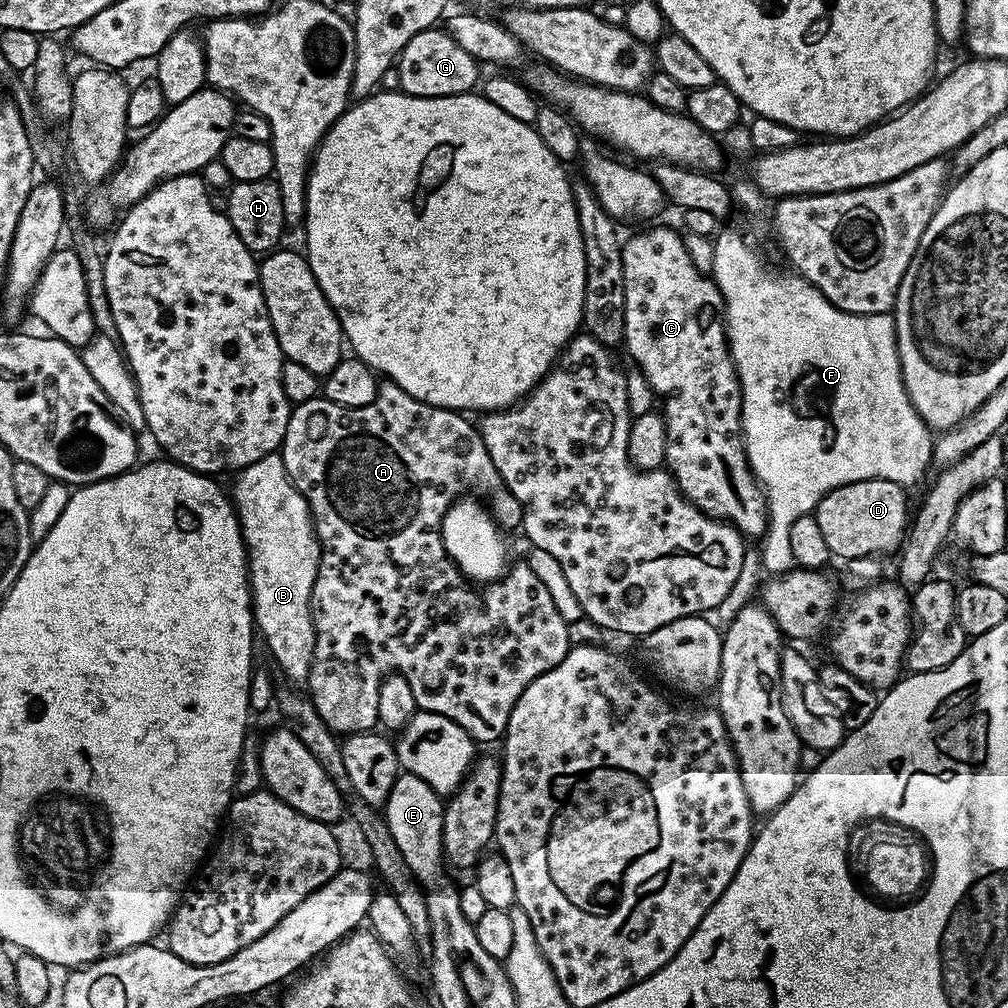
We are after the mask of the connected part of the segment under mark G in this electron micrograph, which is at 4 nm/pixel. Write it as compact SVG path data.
M433 26L414 34L414 38L410 38L410 42L406 42L394 67L400 83L399 91L405 92L408 96L425 96L426 98L462 96L471 93L475 89L472 87L475 86L476 79L478 79L477 84L481 79L480 69L482 69L478 61L468 54L447 30L440 26Z

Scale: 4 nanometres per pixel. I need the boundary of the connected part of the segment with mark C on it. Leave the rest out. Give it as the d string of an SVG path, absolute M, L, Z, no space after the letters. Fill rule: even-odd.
M648 228L645 232L634 233L629 240L628 237L625 239L622 244L622 278L624 279L624 338L622 344L623 347L628 347L633 362L640 367L640 372L648 379L649 386L664 399L662 415L666 434L664 435L663 463L666 465L667 471L672 473L672 479L675 480L680 493L705 516L731 524L740 531L740 535L744 538L763 537L764 530L768 526L768 501L764 498L764 489L760 487L759 480L748 467L748 456L744 453L744 442L740 431L740 380L736 377L736 367L732 365L732 354L728 351L726 325L722 319L724 299L720 293L720 287L716 285L711 275L701 272L694 264L684 245L684 236L676 233L672 228Z

